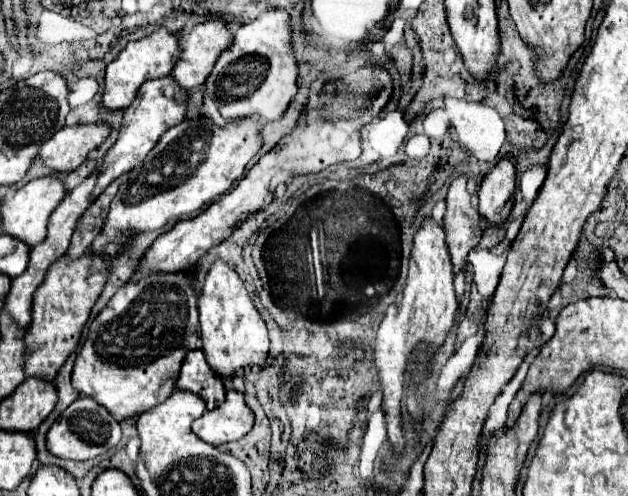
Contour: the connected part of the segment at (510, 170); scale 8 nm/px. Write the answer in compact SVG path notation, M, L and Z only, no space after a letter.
M509 159L499 163L485 175L479 187L479 215L493 227L503 225L515 203L515 167Z

